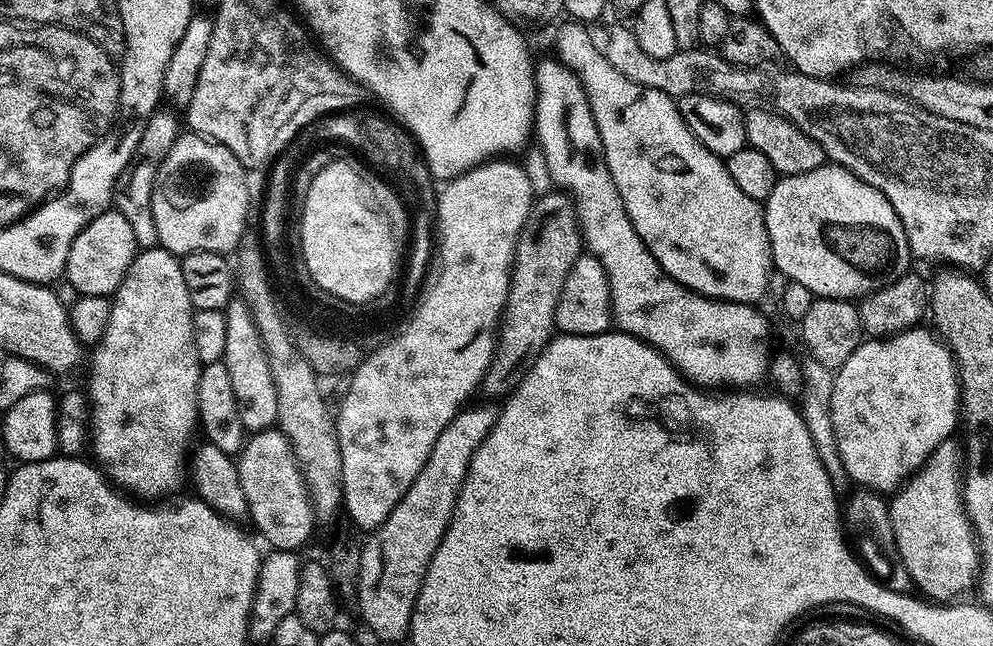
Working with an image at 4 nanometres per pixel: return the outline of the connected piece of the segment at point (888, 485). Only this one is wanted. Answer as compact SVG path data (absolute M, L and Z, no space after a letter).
M917 326L908 328L905 332L899 332L897 336L865 339L854 350L854 354L850 354L850 358L846 358L844 365L835 369L832 377L833 394L830 398L829 414L830 418L833 419L834 437L837 438L838 454L841 455L842 465L845 467L845 472L851 483L861 489L877 494L895 493L901 485L919 473L926 461L934 454L936 447L945 443L949 439L947 436L955 428L958 428L958 415L962 409L960 406L960 384L956 371L956 362L952 353L948 351L947 344L933 335L931 331L929 332L924 329L924 326Z

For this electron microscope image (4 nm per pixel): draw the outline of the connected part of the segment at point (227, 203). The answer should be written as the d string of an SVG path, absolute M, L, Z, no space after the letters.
M185 131L170 146L158 178L154 182L152 209L154 226L158 226L159 247L183 258L192 252L218 252L232 254L240 247L240 239L246 234L248 226L248 184L244 181L246 169L239 158L230 154L226 146L207 136L197 136L195 132Z

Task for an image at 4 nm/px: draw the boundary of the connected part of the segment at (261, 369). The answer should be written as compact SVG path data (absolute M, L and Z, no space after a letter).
M233 298L223 309L226 317L226 350L222 363L230 373L230 386L234 386L234 398L238 402L238 418L242 418L245 433L267 432L276 424L278 414L278 390L274 390L274 374L270 374L270 362L262 346L262 338L252 321L243 300Z

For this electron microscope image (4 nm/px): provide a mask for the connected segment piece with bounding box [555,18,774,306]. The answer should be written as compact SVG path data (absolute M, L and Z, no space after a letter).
M571 18L556 32L556 52L561 64L566 65L582 82L598 134L602 138L606 166L622 194L622 206L638 230L638 238L654 254L658 266L691 292L712 296L715 300L729 300L739 304L759 305L768 292L768 283L774 277L770 238L764 221L764 205L750 198L730 178L727 163L706 150L702 142L686 126L680 105L662 90L638 86L626 74L614 70L603 54L601 45L592 41L589 25Z

